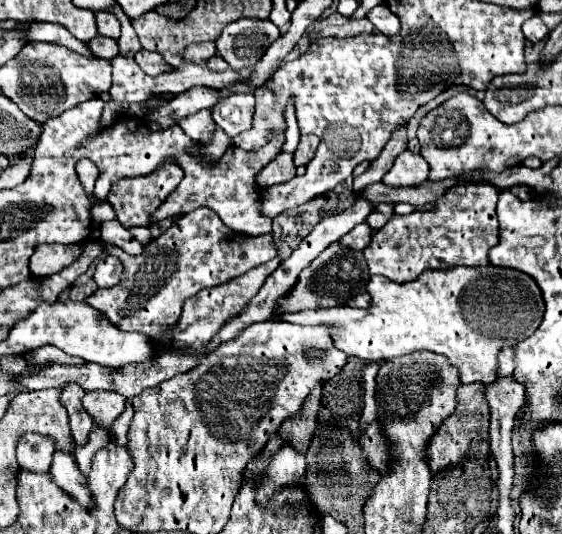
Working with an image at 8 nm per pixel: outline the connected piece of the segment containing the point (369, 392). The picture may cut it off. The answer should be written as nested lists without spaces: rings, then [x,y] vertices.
[[[383,360],[369,362],[369,364],[367,364],[367,368],[363,370],[364,408],[359,422],[360,429],[377,419],[378,416],[375,401],[375,376],[377,376],[377,372],[379,372],[381,364],[383,364]]]

